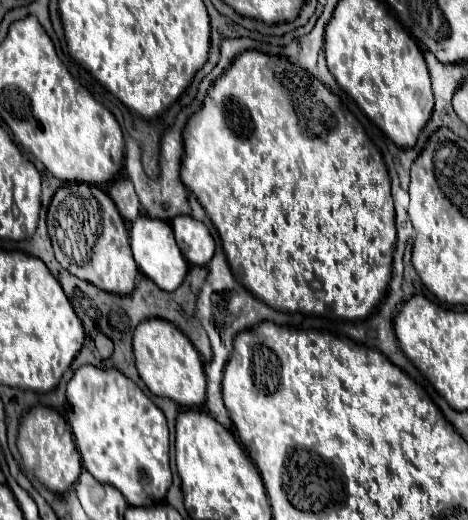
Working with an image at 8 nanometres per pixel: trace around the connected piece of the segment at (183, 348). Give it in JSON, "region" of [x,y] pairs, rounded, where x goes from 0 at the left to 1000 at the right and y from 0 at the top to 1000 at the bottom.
{"region":[[[316,612],[291,627],[282,662],[286,662],[295,719],[325,758],[355,762],[397,785],[436,777],[436,765],[440,765],[436,700],[432,700],[423,673],[393,646],[393,638],[385,631],[376,631],[372,623],[363,623],[346,612]]]}

